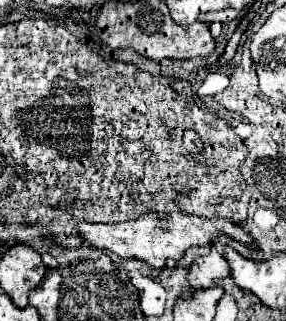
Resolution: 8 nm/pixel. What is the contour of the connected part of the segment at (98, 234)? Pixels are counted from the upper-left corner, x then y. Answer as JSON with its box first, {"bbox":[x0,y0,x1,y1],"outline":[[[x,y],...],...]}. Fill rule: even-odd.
{"bbox":[79,212,257,270],"outline":[[[149,212],[143,218],[135,220],[135,222],[123,222],[123,224],[89,224],[89,222],[81,222],[79,224],[81,230],[81,238],[93,246],[93,248],[101,248],[101,250],[109,250],[121,258],[135,258],[141,260],[157,270],[167,266],[167,260],[175,260],[179,262],[185,256],[185,250],[191,246],[207,246],[213,244],[213,240],[219,234],[225,234],[241,244],[245,244],[247,248],[257,250],[257,244],[253,240],[253,236],[249,232],[245,232],[241,226],[223,220],[223,218],[199,218],[199,216],[187,216],[187,214],[155,214]]]}

